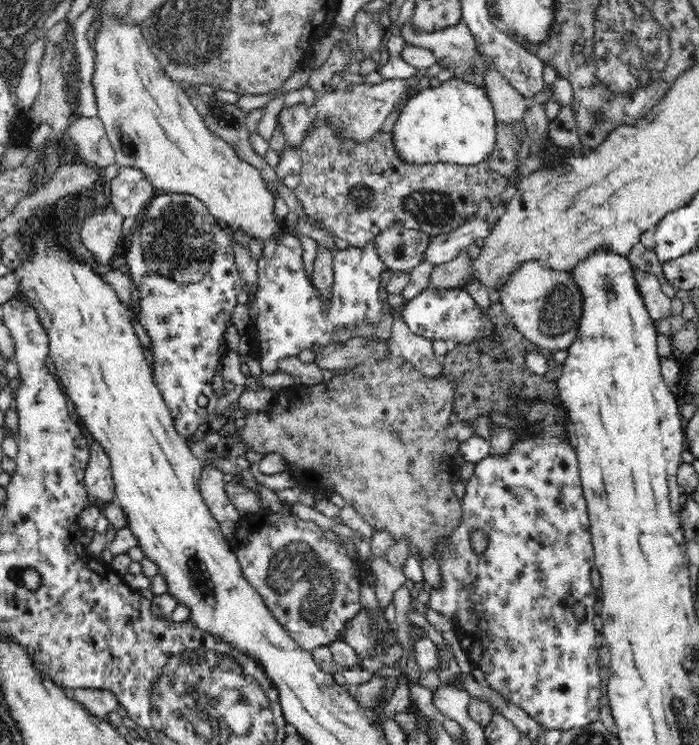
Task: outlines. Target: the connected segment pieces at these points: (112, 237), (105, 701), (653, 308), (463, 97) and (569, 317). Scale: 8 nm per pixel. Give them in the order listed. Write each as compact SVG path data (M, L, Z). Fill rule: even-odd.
M111 204L96 209L85 218L80 228L82 244L92 253L94 260L109 266L118 250L118 238L123 236L124 217Z
M79 688L69 690L70 697L80 703L90 715L104 719L119 706L118 699L110 691L97 688Z
M635 269L636 284L647 306L649 316L656 322L670 316L671 299L660 289L660 280L649 272Z
M452 77L420 89L409 97L392 128L392 142L396 155L408 163L474 166L486 161L492 154L496 124L487 90Z
M537 261L524 262L507 278L499 292L503 315L530 342L551 352L572 346L584 300L570 272L550 270Z

